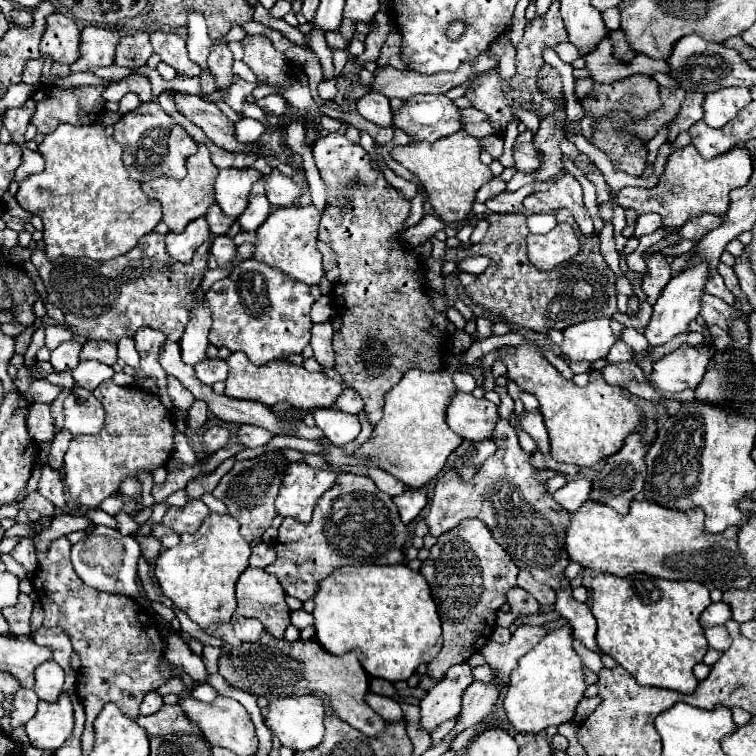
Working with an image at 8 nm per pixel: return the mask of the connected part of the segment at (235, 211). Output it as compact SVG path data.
M222 169L216 177L216 203L222 207L222 211L238 219L240 213L248 205L248 195L252 189L252 183L262 177L260 171L256 169Z

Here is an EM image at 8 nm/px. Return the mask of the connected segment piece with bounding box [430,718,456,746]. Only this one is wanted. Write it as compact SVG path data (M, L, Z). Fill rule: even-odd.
M450 719L441 723L436 729L431 733L432 746L438 744L455 726L456 719Z

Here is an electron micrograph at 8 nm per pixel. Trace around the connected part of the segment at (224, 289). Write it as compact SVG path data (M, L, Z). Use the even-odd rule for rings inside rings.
M248 259L234 267L232 275L216 281L206 293L206 305L212 309L210 343L242 351L254 365L266 365L288 355L302 353L310 343L310 307L314 297L302 281L294 281L282 271L262 261Z

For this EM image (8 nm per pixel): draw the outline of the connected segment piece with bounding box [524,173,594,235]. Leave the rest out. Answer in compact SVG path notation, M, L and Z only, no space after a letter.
M566 173L558 179L546 193L532 193L524 199L526 211L556 211L556 207L566 207L576 219L582 235L592 235L594 225L582 203L582 185Z

